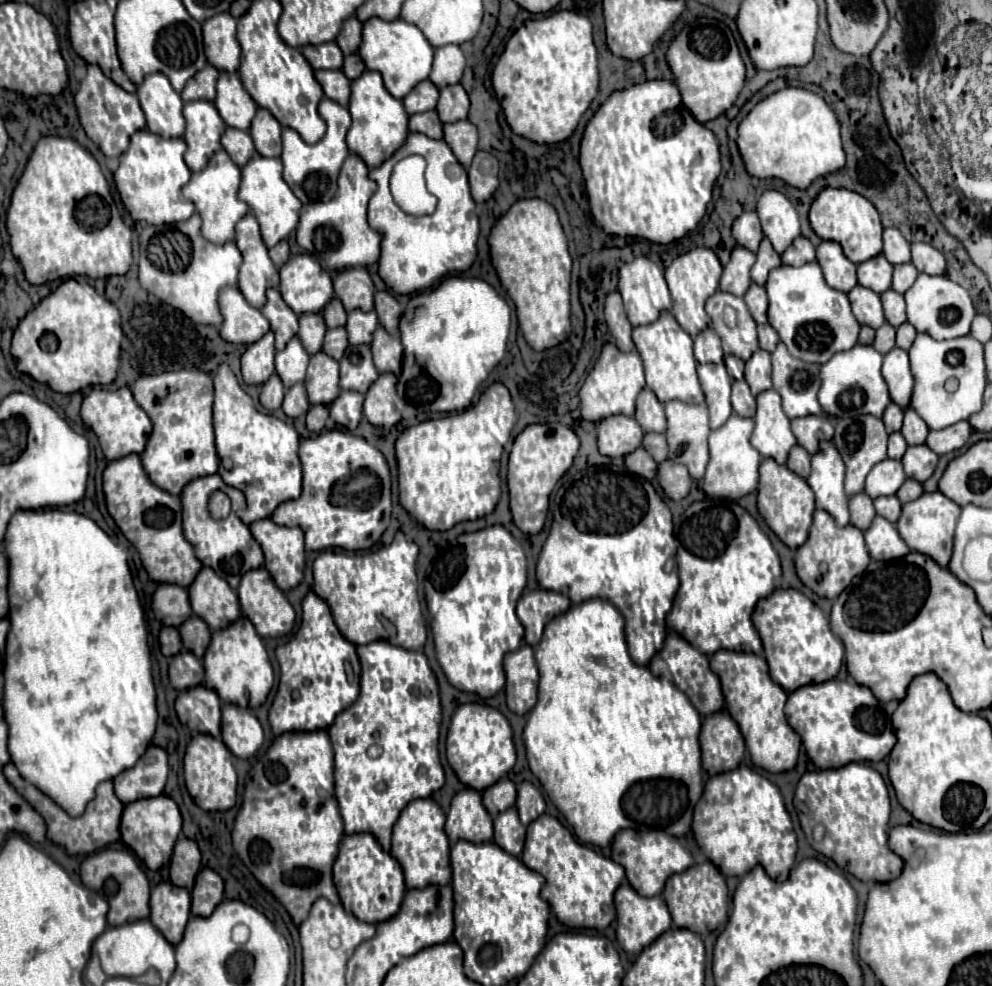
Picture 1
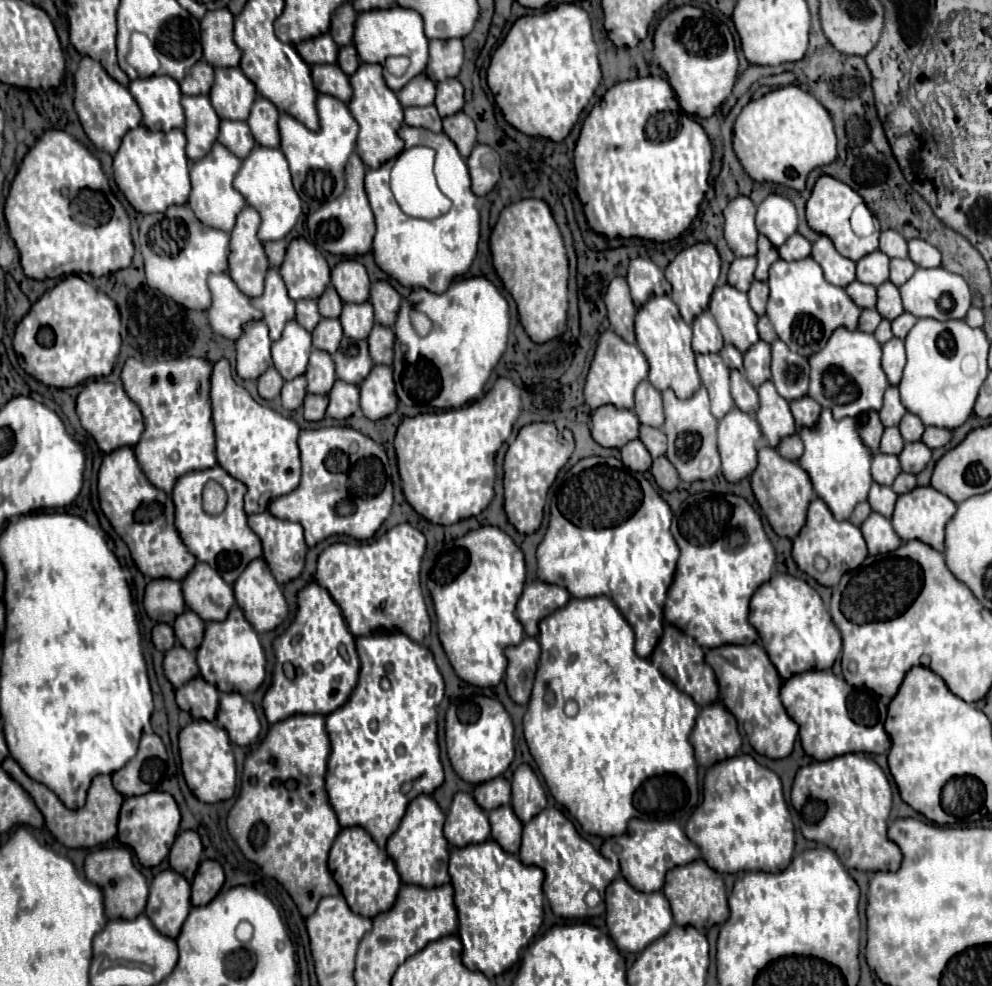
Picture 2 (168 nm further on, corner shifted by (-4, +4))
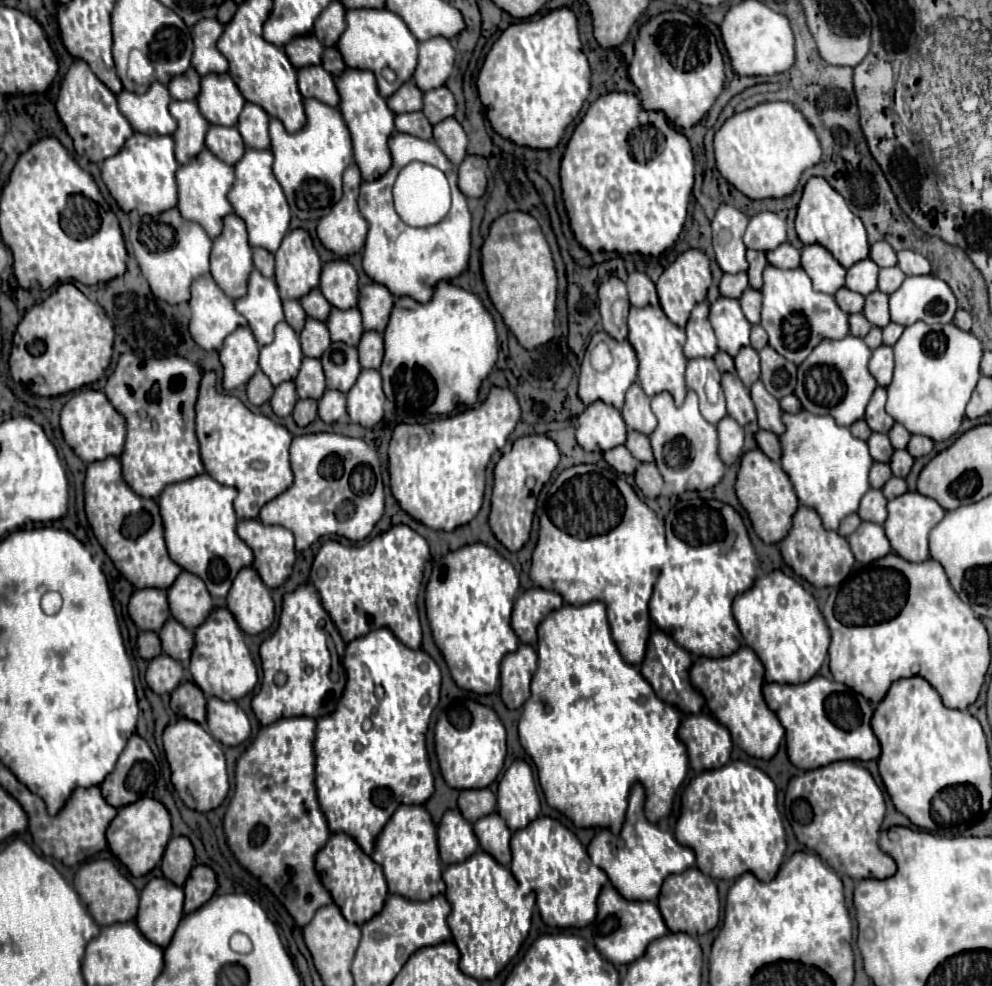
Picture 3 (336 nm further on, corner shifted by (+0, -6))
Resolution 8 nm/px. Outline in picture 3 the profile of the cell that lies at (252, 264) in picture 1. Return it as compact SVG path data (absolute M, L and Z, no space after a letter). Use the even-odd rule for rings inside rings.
M228 214L224 230L214 240L214 250L210 254L212 278L222 286L228 298L238 300L248 290L252 268L252 248L248 244L246 222L236 214Z

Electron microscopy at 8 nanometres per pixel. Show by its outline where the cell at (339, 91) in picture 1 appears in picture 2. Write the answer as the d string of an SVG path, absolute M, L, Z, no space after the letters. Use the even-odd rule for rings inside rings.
M314 64L312 82L314 88L322 94L334 96L342 102L348 102L352 98L352 86L348 82L348 76L338 68L338 64Z

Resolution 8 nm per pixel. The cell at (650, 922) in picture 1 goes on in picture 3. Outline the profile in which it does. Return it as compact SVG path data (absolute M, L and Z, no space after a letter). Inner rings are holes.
M606 884L602 888L602 894L598 896L598 916L594 922L594 932L594 944L608 962L630 964L646 952L650 942L662 938L668 928L654 902L630 902L622 898L612 884Z

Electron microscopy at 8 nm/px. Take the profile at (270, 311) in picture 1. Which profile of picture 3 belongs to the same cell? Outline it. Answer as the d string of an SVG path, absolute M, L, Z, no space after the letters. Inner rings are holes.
M252 270L248 278L248 294L234 302L238 312L248 320L256 342L266 346L274 340L274 326L284 320L282 300L274 280L264 278L258 270Z

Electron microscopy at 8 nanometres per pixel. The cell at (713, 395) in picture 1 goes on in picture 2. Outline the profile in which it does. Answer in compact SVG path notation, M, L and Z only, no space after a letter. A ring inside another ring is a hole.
M718 354L696 356L696 368L702 378L702 384L710 394L712 414L720 420L734 408L734 400L730 396L730 370Z

